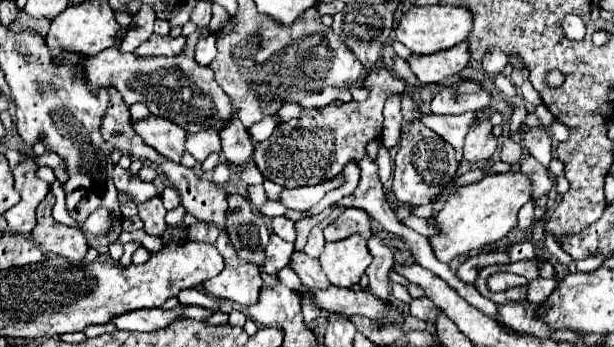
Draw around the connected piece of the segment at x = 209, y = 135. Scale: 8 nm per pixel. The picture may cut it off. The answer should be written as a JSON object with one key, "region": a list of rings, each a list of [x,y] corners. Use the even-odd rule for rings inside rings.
{"region":[[[202,130],[200,134],[190,134],[186,140],[186,152],[190,152],[198,164],[202,164],[212,152],[222,152],[220,136],[212,130]]]}

